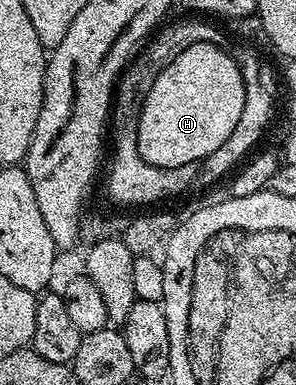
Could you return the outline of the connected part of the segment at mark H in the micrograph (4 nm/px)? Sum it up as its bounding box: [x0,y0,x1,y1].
[137,43,245,167]

